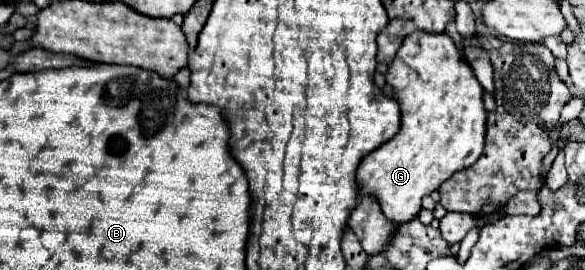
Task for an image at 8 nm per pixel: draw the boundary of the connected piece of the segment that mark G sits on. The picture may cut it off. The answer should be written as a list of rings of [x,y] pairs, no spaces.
[[[412,32],[404,38],[392,60],[386,82],[394,86],[402,110],[400,132],[370,152],[358,168],[360,194],[374,194],[388,220],[402,224],[412,220],[422,198],[432,194],[454,172],[472,166],[486,140],[484,88],[472,76],[472,68],[446,32]]]

